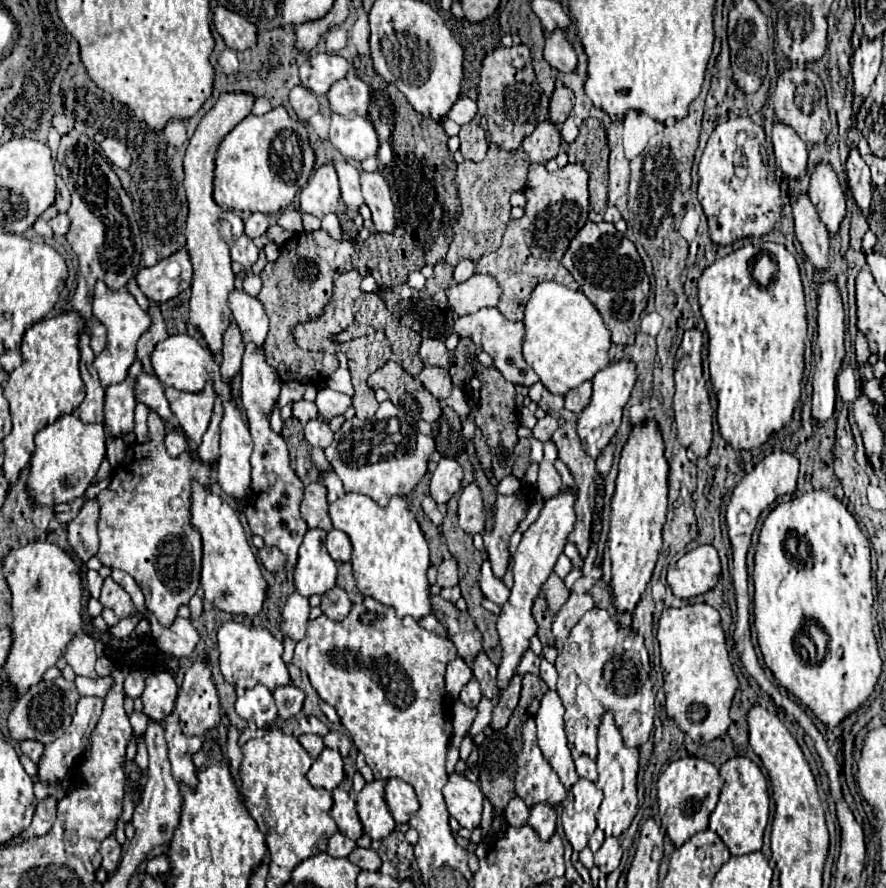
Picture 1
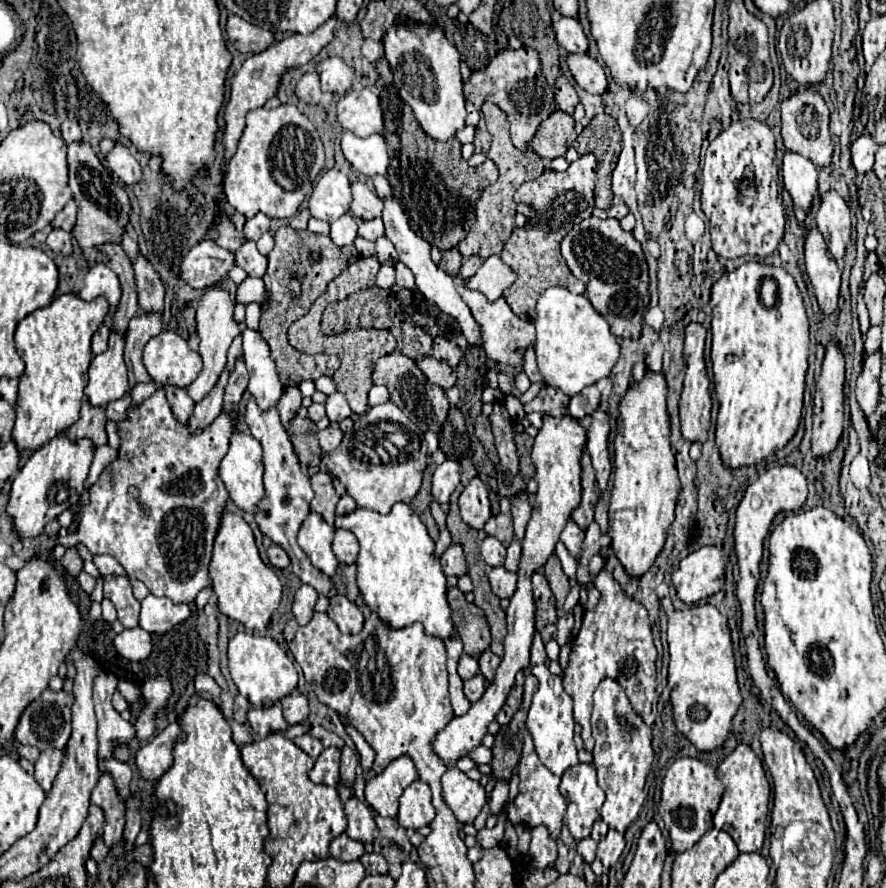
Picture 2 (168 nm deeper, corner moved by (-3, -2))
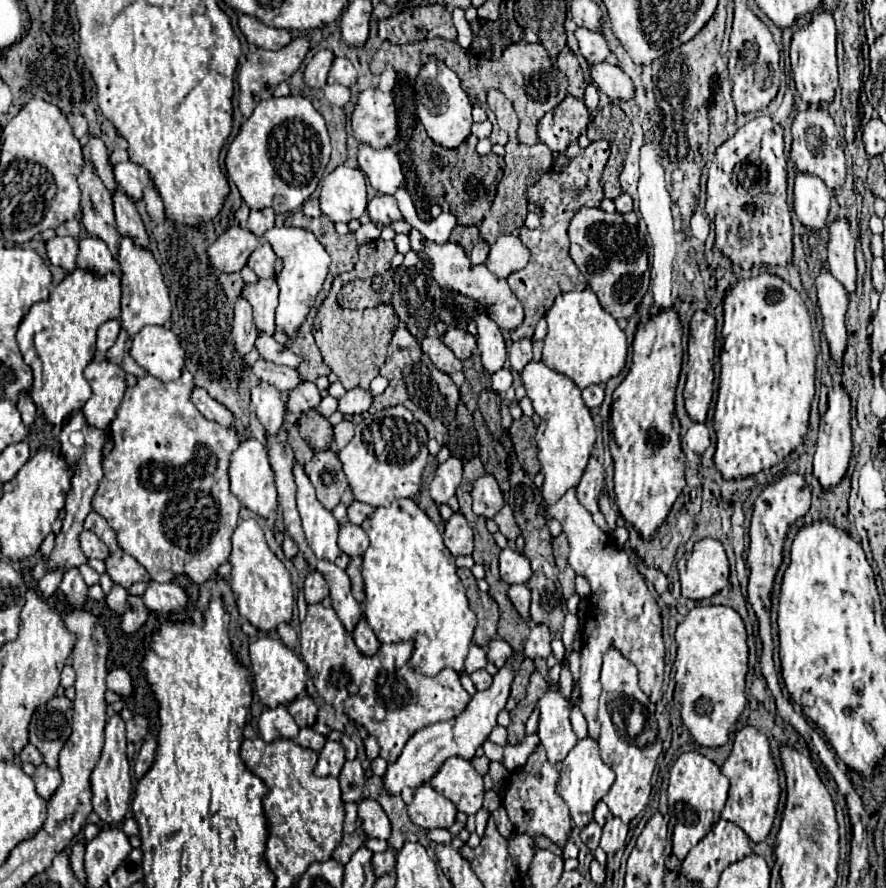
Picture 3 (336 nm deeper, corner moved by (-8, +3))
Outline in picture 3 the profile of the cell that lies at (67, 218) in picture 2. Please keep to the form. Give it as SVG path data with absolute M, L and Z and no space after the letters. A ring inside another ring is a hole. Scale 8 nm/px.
M70 220L70 222L62 224L60 228L56 228L56 234L58 234L58 236L78 238L78 232L80 232L80 222L78 222L78 220Z

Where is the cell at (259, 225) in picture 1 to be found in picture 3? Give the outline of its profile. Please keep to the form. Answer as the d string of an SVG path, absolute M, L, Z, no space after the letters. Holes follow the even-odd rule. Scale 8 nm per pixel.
M264 208L264 210L252 210L246 228L250 232L254 232L256 236L264 236L266 230L270 230L274 226L274 210L272 208Z

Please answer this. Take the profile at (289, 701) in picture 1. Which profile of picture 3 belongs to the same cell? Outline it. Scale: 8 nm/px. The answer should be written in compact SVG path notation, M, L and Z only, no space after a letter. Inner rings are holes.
M302 692L294 702L288 704L288 712L292 714L292 718L296 720L296 724L300 728L306 728L306 726L312 726L316 722L318 708L312 702L312 698L306 692Z

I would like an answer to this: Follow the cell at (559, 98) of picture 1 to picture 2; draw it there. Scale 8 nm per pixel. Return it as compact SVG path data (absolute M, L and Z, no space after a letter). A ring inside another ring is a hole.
M559 77L555 83L555 103L563 113L569 113L569 115L573 115L573 109L579 105L579 97L565 77Z

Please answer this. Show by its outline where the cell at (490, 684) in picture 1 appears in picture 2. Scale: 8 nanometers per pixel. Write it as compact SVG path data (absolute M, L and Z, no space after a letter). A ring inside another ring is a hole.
M485 651L485 653L479 657L479 671L483 673L483 677L485 677L487 681L493 681L499 663L501 663L501 659L499 659L497 655L493 655L491 651Z

